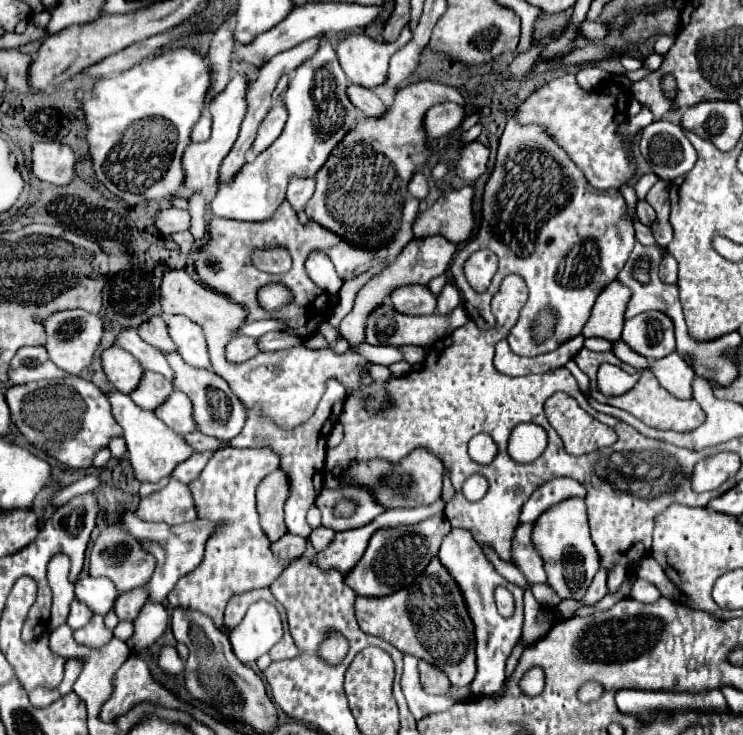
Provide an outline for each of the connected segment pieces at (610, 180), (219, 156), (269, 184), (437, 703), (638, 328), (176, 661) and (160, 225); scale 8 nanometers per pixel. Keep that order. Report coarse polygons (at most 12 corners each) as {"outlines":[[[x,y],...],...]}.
{"outlines":[[[566,73],[516,109],[540,125],[594,189],[636,173],[618,133],[630,91],[582,89]],[[248,81],[212,99],[212,135],[182,155],[184,189],[210,191],[246,115]],[[328,37],[290,77],[288,121],[218,185],[216,217],[266,221],[356,123]],[[404,655],[400,687],[414,719],[446,711],[452,697],[422,691],[416,657]],[[660,311],[626,319],[622,341],[648,359],[676,349]],[[162,645],[158,663],[166,675],[184,671],[176,647]],[[166,207],[156,219],[162,235],[190,229],[190,213]]]}

